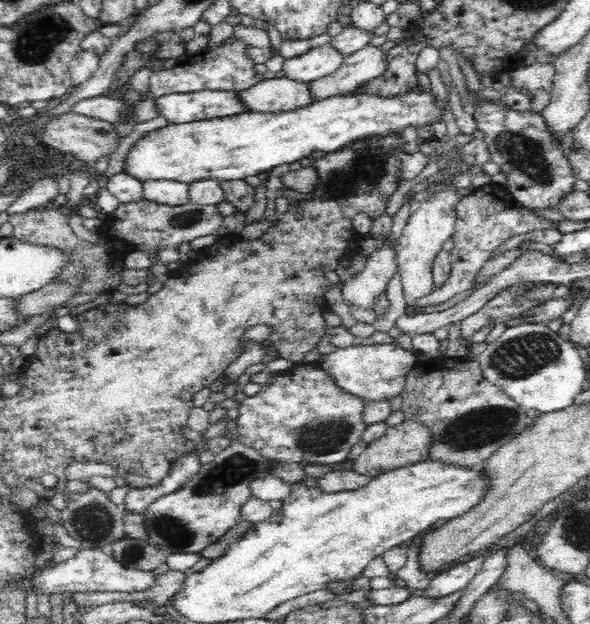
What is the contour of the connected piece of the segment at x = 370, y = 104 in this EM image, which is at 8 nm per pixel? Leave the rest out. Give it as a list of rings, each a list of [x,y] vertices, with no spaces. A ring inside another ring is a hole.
[[[417,82],[415,86],[409,87],[409,90],[394,95],[357,90],[316,99],[311,104],[297,107],[295,110],[276,113],[249,111],[203,121],[169,124],[165,128],[147,134],[133,146],[125,160],[124,170],[139,177],[142,181],[167,179],[191,183],[201,179],[239,180],[246,176],[257,175],[259,172],[270,172],[275,166],[281,166],[281,164],[299,162],[299,160],[311,156],[313,152],[333,154],[333,152],[339,152],[357,142],[375,140],[375,138],[385,140],[385,138],[401,136],[407,128],[428,128],[440,123],[445,125],[445,122],[447,122],[445,99],[435,95],[429,86],[425,88]]]

